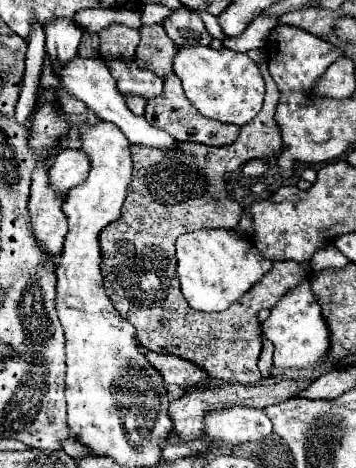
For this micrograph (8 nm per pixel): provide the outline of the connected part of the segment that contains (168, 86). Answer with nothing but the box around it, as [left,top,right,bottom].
[144,72,240,146]

